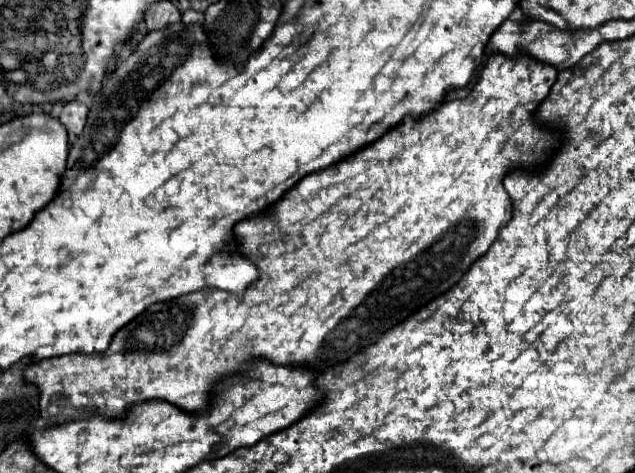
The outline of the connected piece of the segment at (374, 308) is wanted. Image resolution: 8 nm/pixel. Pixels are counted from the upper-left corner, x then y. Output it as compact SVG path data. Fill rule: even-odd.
M496 57L496 59L487 59L486 62L478 83L476 83L476 89L472 91L470 97L466 97L462 101L460 99L448 101L448 103L440 105L436 111L432 111L412 123L402 123L400 127L390 129L378 141L374 141L374 143L366 145L364 149L360 149L358 153L350 155L350 161L342 159L340 163L336 163L324 171L306 175L292 189L288 189L276 203L272 203L270 209L266 209L260 215L252 215L252 217L236 223L234 233L232 233L234 247L240 255L254 259L254 265L258 269L258 279L254 283L250 283L248 289L240 293L240 297L234 293L218 291L218 289L206 289L206 291L196 291L192 295L184 295L184 297L178 297L172 301L156 303L156 305L148 307L144 311L144 315L140 315L138 319L134 319L126 327L122 327L114 335L110 347L100 355L86 357L86 355L72 353L72 355L52 357L52 359L44 359L40 363L28 365L24 371L24 379L26 379L26 383L32 383L38 387L42 415L48 419L48 425L58 423L58 421L60 423L70 421L70 411L80 411L78 419L88 419L92 415L100 415L106 419L122 419L128 415L132 405L154 401L154 399L164 399L186 413L204 413L210 409L210 399L214 395L214 389L222 383L222 379L230 377L230 375L244 375L250 369L250 365L254 365L260 357L264 357L264 361L268 361L276 367L278 365L282 365L282 367L292 365L292 369L310 369L316 373L326 373L330 369L342 367L350 357L354 357L354 355L366 351L370 345L374 345L384 333L390 331L390 319L392 319L392 327L396 327L406 317L416 313L420 307L430 303L434 297L442 295L452 285L456 285L458 279L468 271L468 267L490 249L490 245L496 241L496 237L500 233L500 227L512 215L512 203L510 203L510 197L502 185L506 171L510 171L518 165L536 169L558 147L556 135L550 133L548 129L536 125L532 119L536 107L548 95L552 83L556 81L556 71L552 71L550 65L536 67L536 63L528 63L528 59L520 59L520 63L508 63L508 59Z

